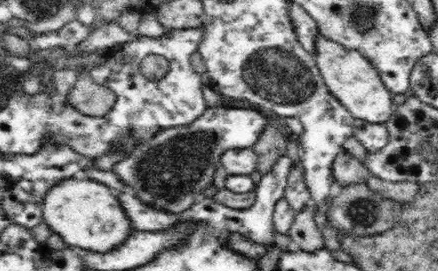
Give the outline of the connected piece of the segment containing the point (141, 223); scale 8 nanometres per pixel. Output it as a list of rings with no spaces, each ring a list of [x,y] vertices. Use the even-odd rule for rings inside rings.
[[[114,190],[115,198],[121,204],[129,225],[135,229],[167,229],[169,225],[173,225],[178,219],[178,216],[173,214],[157,211],[137,200],[137,196],[126,191]]]

